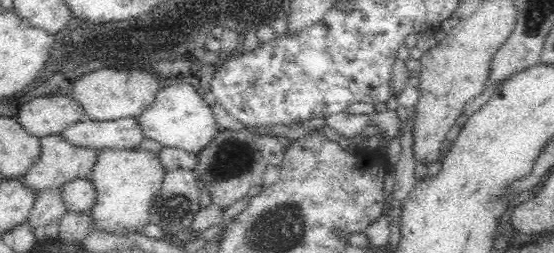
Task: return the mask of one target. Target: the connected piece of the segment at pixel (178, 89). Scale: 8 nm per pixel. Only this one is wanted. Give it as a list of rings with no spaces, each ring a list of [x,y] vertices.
[[[176,83],[161,89],[151,107],[138,119],[147,138],[158,141],[164,147],[179,147],[197,154],[207,150],[223,131],[213,115],[209,102],[191,83]]]

